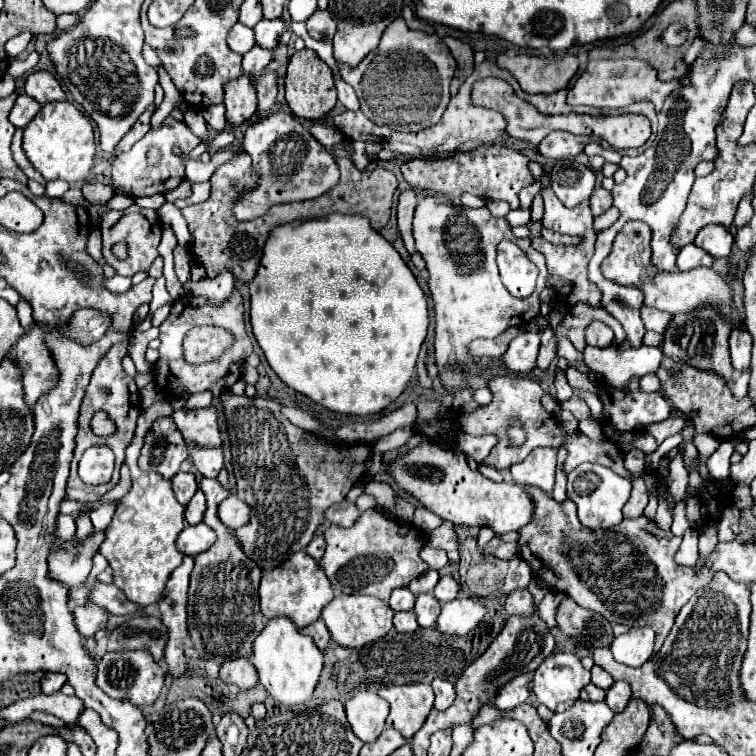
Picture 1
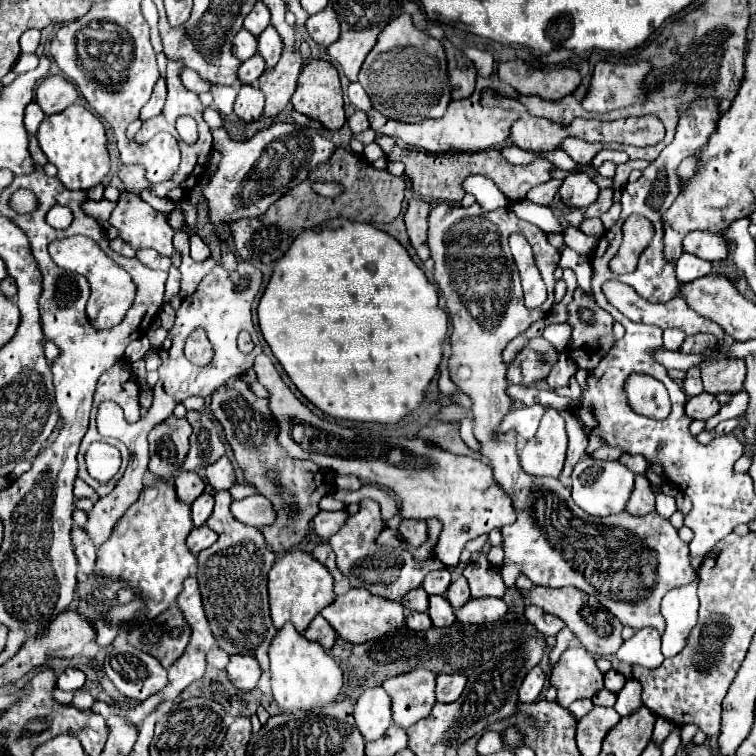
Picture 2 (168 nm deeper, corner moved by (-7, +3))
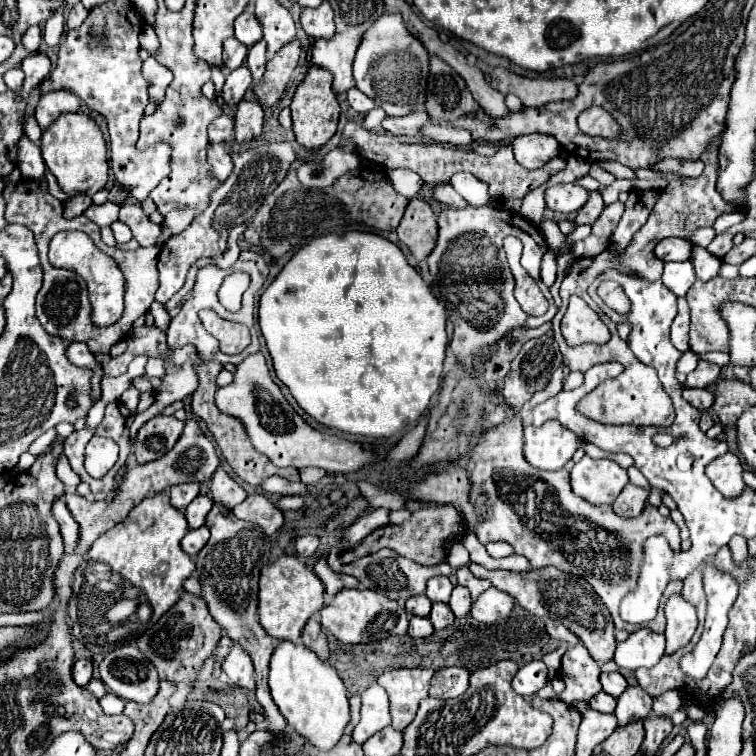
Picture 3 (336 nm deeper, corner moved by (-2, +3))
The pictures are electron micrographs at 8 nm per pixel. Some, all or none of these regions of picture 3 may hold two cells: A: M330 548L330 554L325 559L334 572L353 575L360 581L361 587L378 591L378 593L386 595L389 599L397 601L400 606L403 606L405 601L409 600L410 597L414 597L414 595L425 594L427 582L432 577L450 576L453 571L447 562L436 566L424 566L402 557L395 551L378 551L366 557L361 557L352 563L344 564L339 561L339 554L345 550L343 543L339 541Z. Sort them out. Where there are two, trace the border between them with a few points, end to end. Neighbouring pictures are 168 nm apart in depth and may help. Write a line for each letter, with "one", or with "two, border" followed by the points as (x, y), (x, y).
A: one

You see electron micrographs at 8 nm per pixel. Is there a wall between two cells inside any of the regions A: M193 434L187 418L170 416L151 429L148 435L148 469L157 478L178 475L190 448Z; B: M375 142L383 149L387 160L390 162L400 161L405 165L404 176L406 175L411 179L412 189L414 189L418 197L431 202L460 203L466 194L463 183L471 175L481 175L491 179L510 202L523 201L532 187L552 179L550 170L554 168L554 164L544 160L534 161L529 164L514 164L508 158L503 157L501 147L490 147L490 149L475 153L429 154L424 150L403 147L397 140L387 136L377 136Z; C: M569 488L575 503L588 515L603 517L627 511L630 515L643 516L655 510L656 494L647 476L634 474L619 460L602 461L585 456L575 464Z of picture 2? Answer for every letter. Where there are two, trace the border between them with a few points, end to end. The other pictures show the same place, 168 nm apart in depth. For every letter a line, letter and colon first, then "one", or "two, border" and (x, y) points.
A: one
B: one
C: two, border (635, 474), (633, 477), (634, 488), (626, 503), (626, 510)

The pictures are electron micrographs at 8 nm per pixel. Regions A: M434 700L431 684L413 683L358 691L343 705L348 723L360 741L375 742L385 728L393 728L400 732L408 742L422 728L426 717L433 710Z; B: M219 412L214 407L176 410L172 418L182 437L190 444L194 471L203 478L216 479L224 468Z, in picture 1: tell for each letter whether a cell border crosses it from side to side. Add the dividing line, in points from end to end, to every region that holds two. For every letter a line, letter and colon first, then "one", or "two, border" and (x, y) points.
A: two, border (376, 689), (388, 703), (388, 713), (385, 719), (386, 727)
B: two, border (190, 446), (205, 447), (220, 447)

